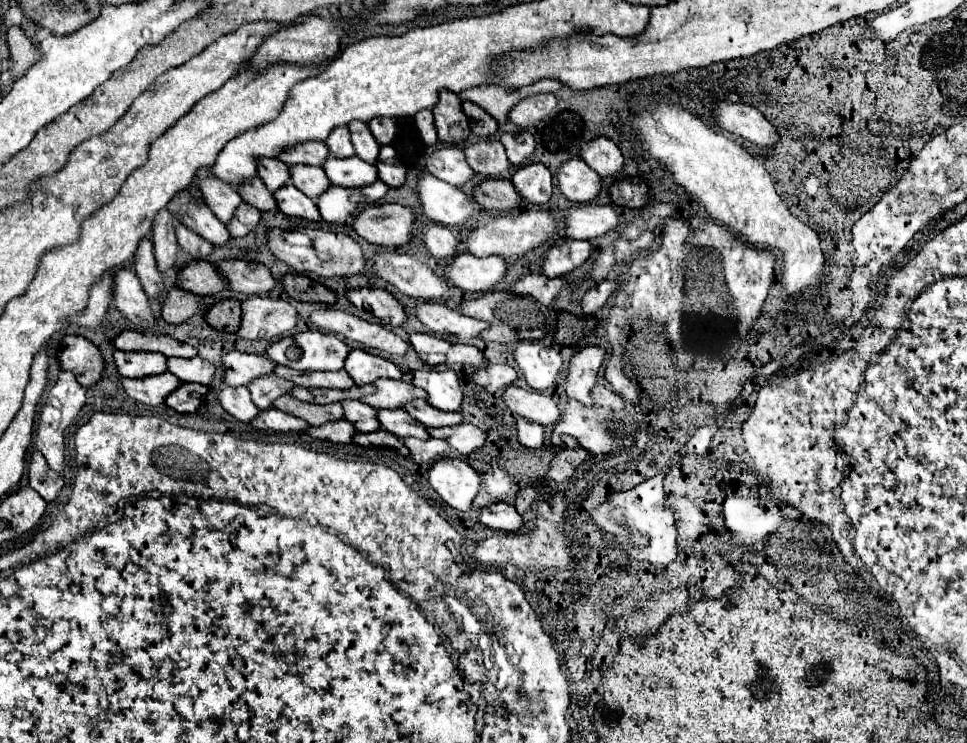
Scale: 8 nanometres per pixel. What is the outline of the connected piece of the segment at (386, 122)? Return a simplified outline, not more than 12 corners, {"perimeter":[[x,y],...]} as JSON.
{"perimeter":[[373,118],[369,128],[381,146],[391,144],[397,122]]}

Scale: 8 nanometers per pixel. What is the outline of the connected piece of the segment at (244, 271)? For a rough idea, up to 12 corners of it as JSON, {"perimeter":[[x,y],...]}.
{"perimeter":[[225,260],[217,268],[229,288],[247,296],[269,294],[277,284],[257,262]]}

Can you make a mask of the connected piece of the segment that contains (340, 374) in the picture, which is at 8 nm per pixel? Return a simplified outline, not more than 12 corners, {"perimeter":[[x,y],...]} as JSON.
{"perimeter":[[277,366],[277,376],[305,388],[355,386],[345,370],[299,372]]}

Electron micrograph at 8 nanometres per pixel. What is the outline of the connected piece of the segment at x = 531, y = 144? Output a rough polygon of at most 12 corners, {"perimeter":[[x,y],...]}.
{"perimeter":[[529,132],[503,134],[509,162],[519,166],[531,160],[537,148],[535,138]]}

